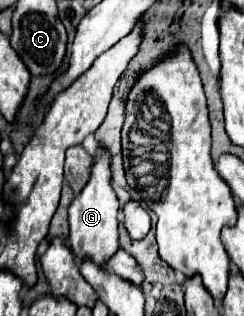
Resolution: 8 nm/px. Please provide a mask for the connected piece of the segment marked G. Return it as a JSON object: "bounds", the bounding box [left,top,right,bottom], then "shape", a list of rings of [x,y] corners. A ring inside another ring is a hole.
{"bounds":[69,145,119,265],"shape":[[[99,145],[99,151],[93,159],[91,177],[79,197],[73,199],[69,207],[69,225],[71,225],[71,251],[75,255],[87,255],[95,263],[103,265],[117,249],[119,249],[119,233],[117,233],[117,211],[119,199],[111,187],[111,153],[105,145]]]}

